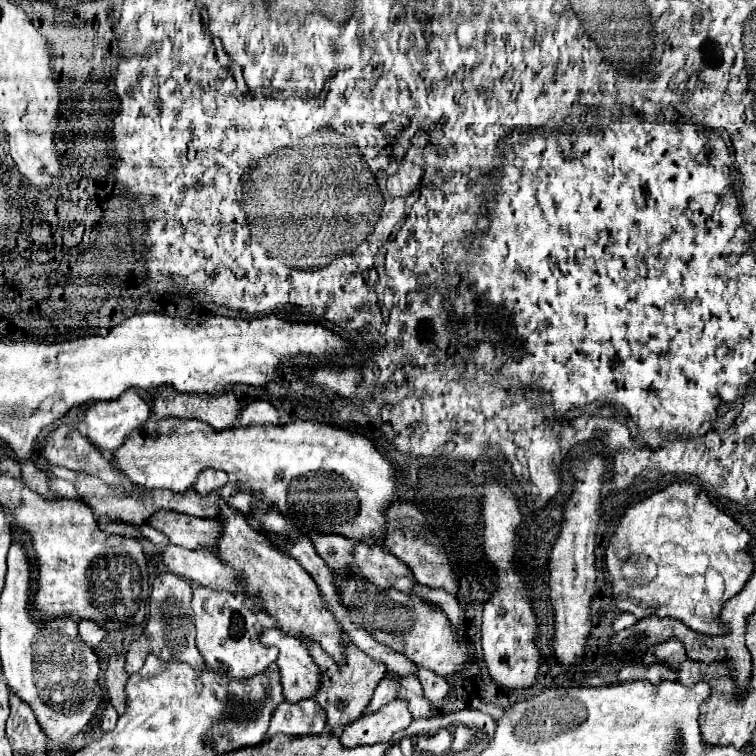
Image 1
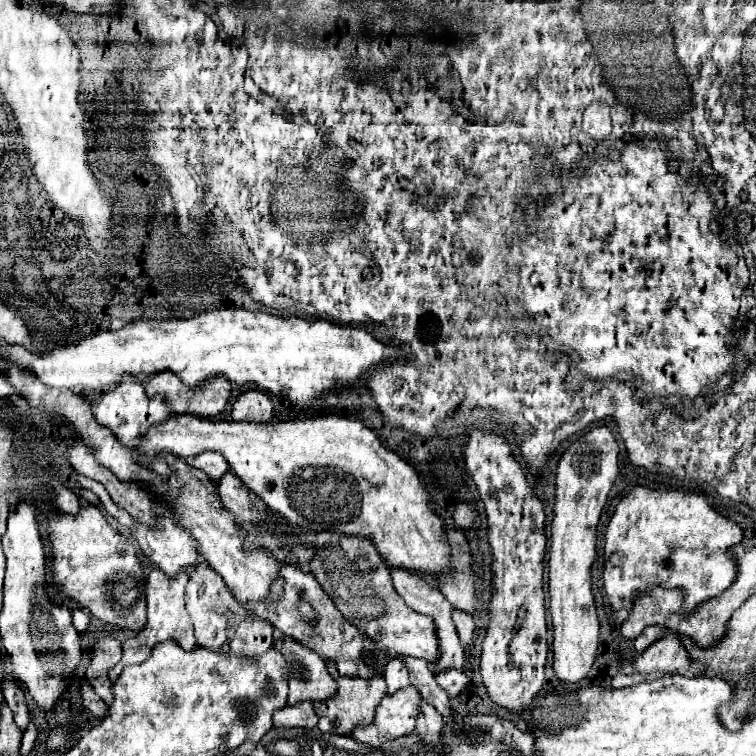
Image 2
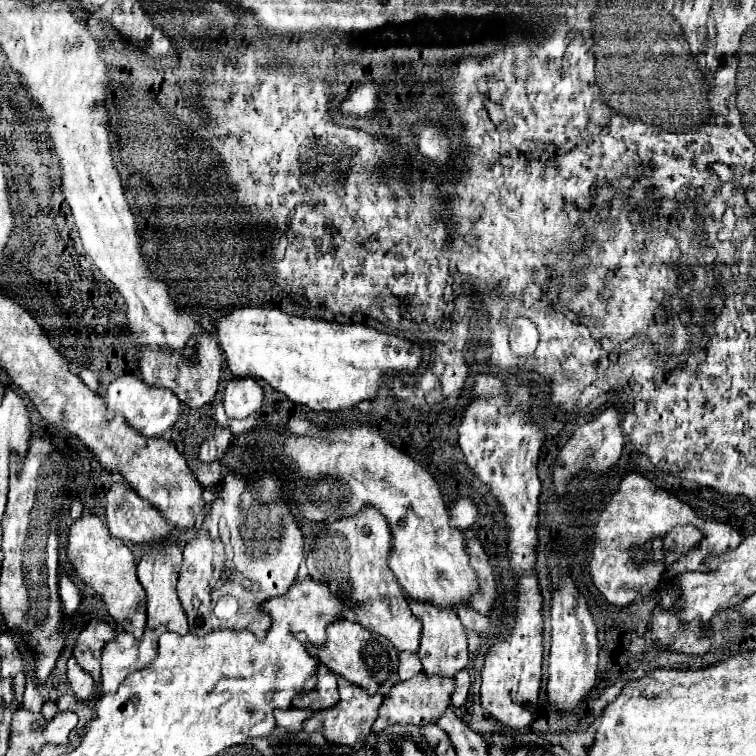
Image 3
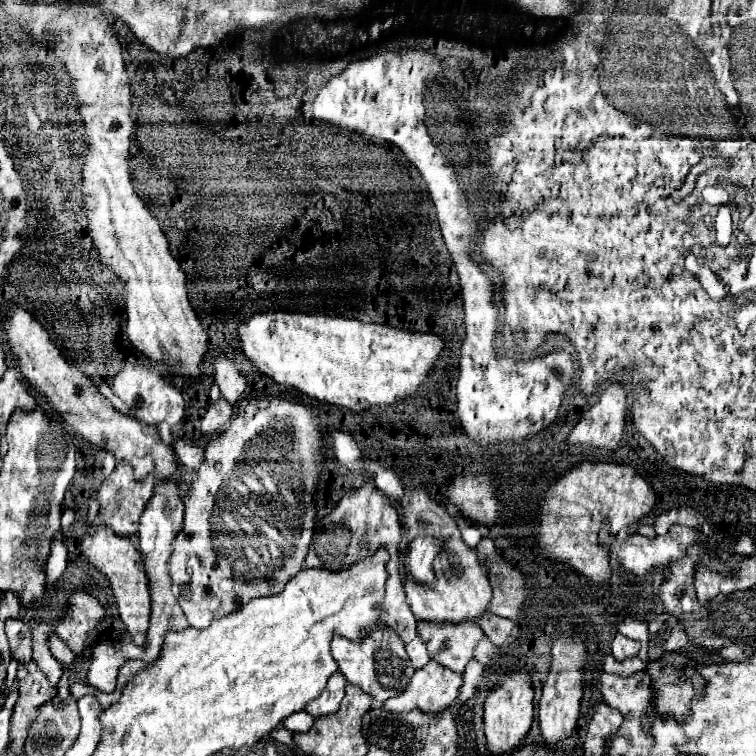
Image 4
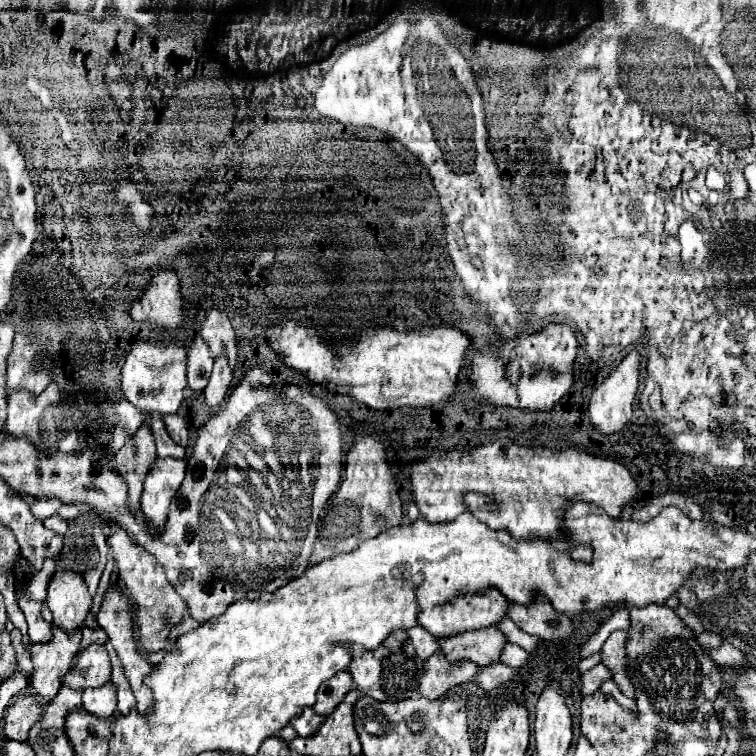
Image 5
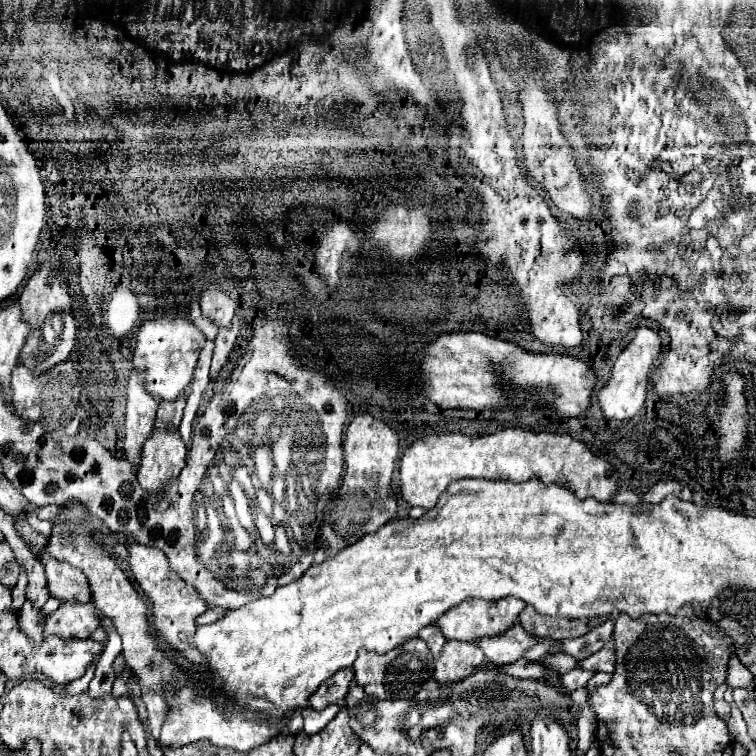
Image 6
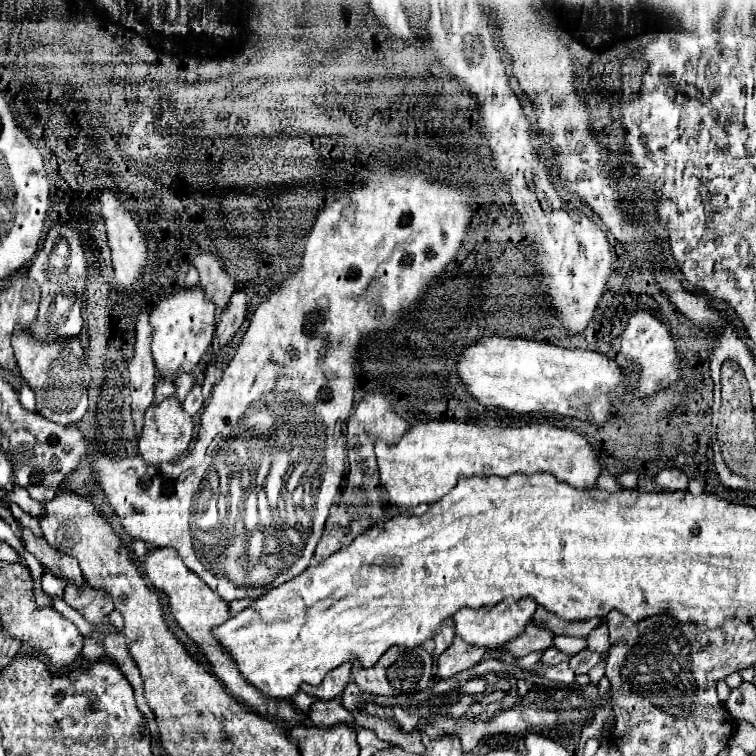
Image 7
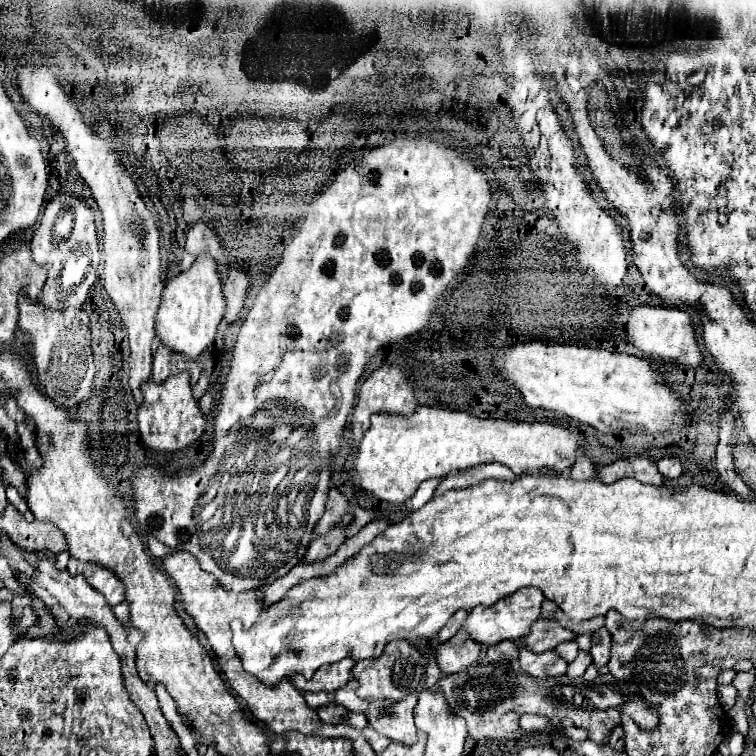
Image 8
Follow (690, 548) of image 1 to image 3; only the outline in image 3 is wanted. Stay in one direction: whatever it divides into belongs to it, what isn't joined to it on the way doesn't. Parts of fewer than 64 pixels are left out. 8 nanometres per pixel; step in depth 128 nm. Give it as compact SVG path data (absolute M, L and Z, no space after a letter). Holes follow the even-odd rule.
M626 474L624 480L620 482L620 490L610 498L608 506L600 512L598 524L594 528L596 542L592 550L592 562L590 562L590 574L596 584L596 588L606 596L606 600L614 606L628 606L636 596L646 596L648 592L654 592L662 582L670 582L672 578L690 572L690 570L700 570L700 572L710 572L710 568L704 564L706 556L710 552L726 552L728 548L736 548L742 542L742 536L724 522L712 520L700 512L694 512L688 504L680 502L676 496L668 494L666 490L650 484L644 476L640 474ZM692 524L696 526L704 538L700 546L688 550L674 566L666 570L664 560L656 562L652 558L638 560L634 556L634 548L644 548L648 542L654 538L664 538L674 526L686 526Z

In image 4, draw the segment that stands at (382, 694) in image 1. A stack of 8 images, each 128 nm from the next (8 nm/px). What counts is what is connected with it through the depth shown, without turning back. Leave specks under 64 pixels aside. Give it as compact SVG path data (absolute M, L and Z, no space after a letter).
M416 636L416 640L412 640L412 644L406 644L406 654L408 654L414 670L420 670L428 664L428 652L426 652L424 644L420 644L420 636Z

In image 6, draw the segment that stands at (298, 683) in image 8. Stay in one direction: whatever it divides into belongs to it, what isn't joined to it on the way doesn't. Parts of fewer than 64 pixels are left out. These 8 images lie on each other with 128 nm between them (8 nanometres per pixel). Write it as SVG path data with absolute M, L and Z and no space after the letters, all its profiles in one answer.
M344 668L340 672L336 672L334 676L330 676L328 680L324 680L320 684L320 688L312 694L312 700L310 700L310 706L314 710L322 710L326 708L328 704L340 704L348 690L350 690L350 684L354 680L354 672L350 668Z

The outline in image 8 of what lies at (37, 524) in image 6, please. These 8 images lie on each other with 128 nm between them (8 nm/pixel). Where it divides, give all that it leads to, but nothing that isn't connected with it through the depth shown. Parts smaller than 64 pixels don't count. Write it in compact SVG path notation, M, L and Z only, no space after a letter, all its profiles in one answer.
M8 488L8 490L6 490L6 494L8 494L8 502L10 502L16 510L20 510L20 514L24 514L24 518L26 518L28 522L32 522L32 520L34 520L34 516L32 516L30 508L26 506L24 498L16 492L16 488Z

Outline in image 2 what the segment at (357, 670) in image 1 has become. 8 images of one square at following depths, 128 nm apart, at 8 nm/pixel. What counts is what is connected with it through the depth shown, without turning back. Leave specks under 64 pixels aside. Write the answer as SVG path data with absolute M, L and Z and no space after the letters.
M334 668L332 676L338 682L338 690L330 700L324 702L316 702L316 714L320 718L318 722L318 730L320 732L330 732L330 734L342 734L348 736L352 732L352 728L356 724L368 724L368 720L372 720L376 706L380 704L380 700L386 694L386 684L382 678L374 678L374 680L364 680L364 678L348 678L348 676L340 676Z

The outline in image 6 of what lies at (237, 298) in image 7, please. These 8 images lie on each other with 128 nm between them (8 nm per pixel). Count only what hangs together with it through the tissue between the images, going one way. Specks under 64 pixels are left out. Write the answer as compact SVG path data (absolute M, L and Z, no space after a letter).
M238 308L236 312L236 320L232 322L232 328L220 328L218 336L216 336L216 348L214 348L214 358L212 358L212 368L210 368L210 378L216 380L220 370L224 368L224 364L228 362L228 356L236 344L238 332L240 332L240 318L242 318L242 310Z

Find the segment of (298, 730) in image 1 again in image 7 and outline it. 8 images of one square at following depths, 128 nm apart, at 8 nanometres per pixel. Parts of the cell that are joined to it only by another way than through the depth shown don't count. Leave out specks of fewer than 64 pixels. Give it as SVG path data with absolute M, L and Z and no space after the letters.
M340 698L336 700L316 700L310 706L310 716L306 726L334 726L340 722L352 722L352 714L342 706Z

